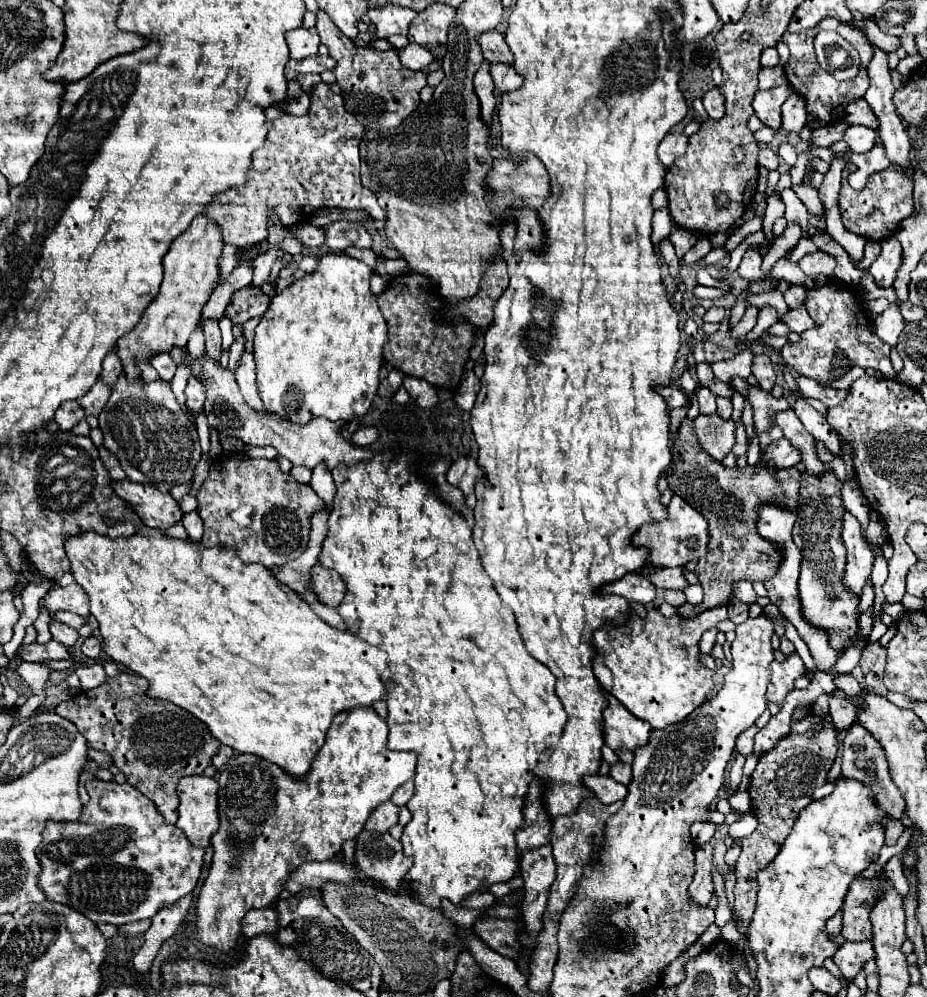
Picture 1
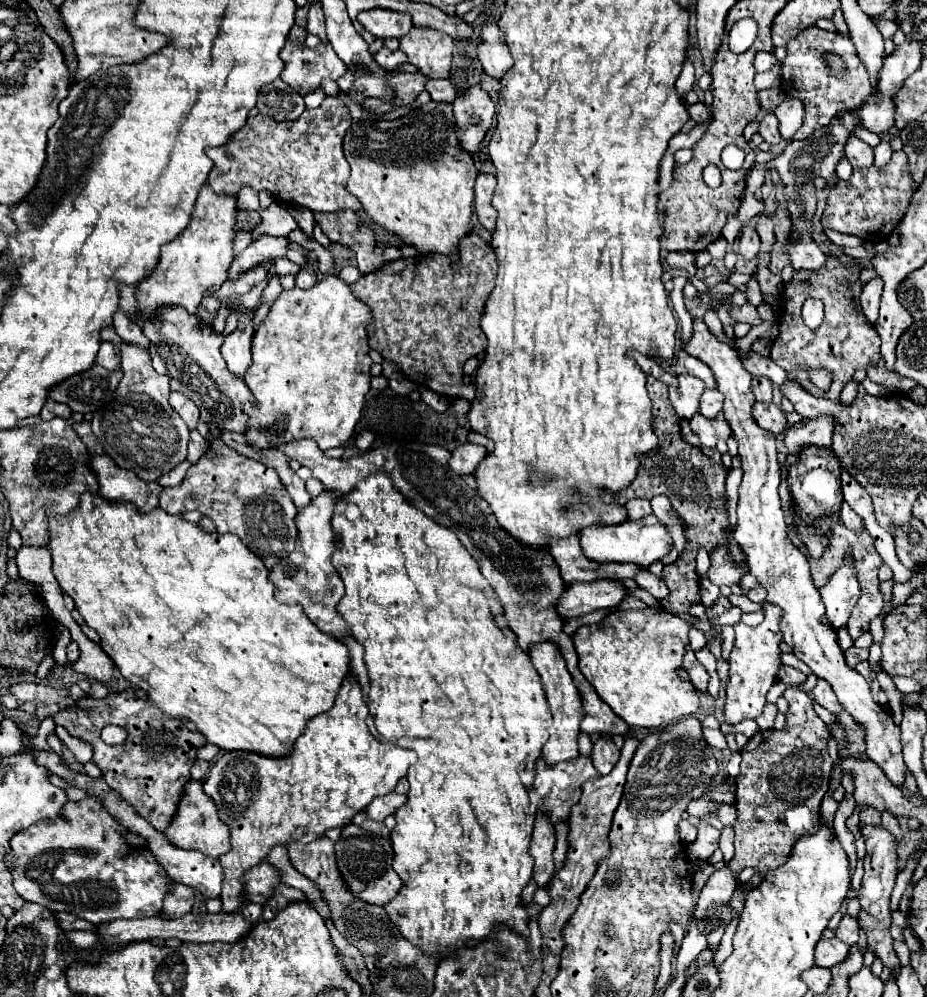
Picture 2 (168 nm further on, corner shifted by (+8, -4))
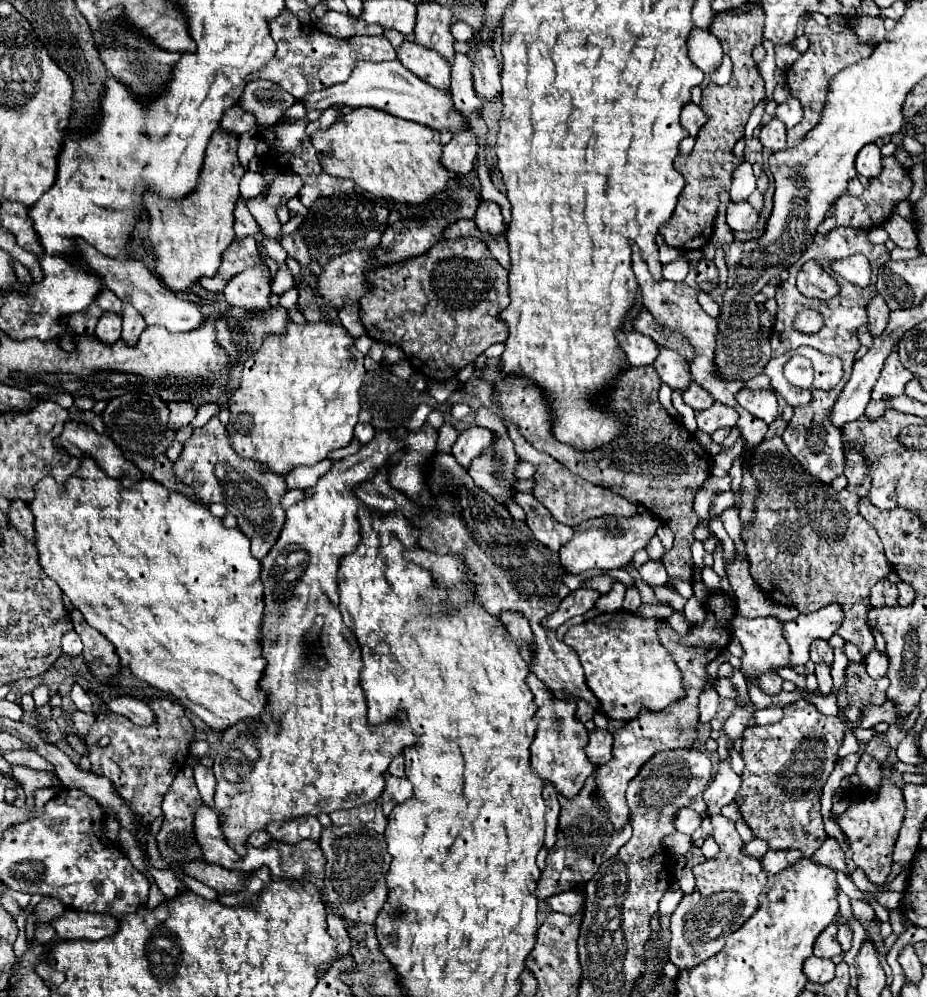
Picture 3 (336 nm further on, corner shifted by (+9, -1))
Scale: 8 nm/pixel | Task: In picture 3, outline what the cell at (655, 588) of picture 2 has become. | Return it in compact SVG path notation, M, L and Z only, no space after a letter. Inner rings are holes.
M648 561L640 567L640 575L646 585L664 585L668 581L668 573L662 561Z

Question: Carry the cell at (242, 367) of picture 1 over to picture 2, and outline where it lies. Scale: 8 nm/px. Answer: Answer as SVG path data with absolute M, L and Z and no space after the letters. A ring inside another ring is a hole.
M245 308L241 310L239 318L239 328L231 334L225 336L225 344L221 346L223 358L227 362L229 372L233 372L237 378L243 378L245 370L251 364L251 338L253 338L253 328L251 328L251 318L245 316Z

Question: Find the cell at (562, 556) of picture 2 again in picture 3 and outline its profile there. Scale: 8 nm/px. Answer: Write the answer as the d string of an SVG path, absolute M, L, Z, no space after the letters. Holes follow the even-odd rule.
M516 493L516 503L526 511L526 523L532 529L534 537L540 539L550 551L560 551L568 539L572 539L572 527L552 519L552 513L530 493Z

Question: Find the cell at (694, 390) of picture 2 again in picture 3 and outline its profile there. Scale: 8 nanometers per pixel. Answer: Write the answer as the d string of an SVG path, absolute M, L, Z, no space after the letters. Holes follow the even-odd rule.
M658 345L658 349L660 349L660 353L658 353L656 361L652 363L652 367L658 371L660 379L664 383L668 383L674 391L680 391L680 393L686 391L688 383L692 379L690 379L690 367L682 359L682 355L672 349L660 347L660 345Z

